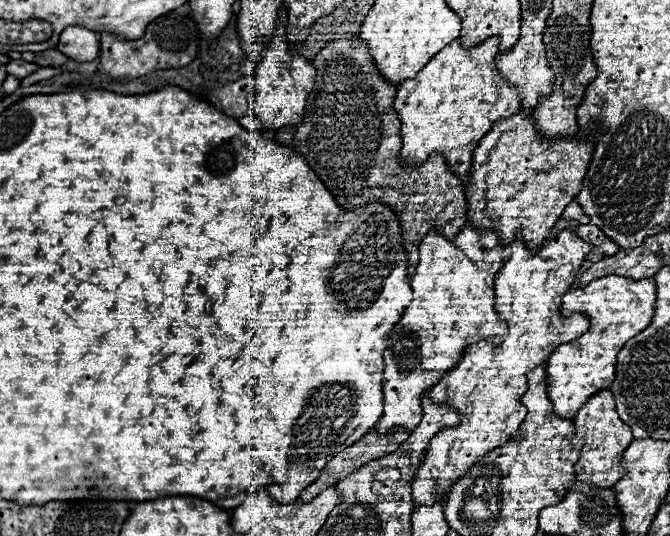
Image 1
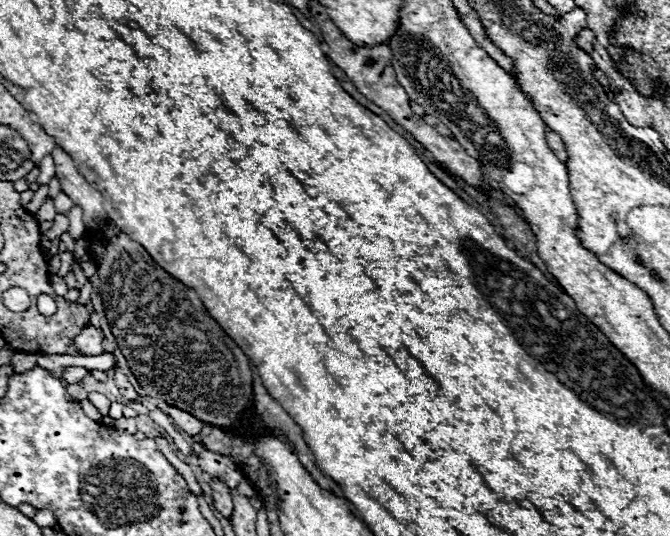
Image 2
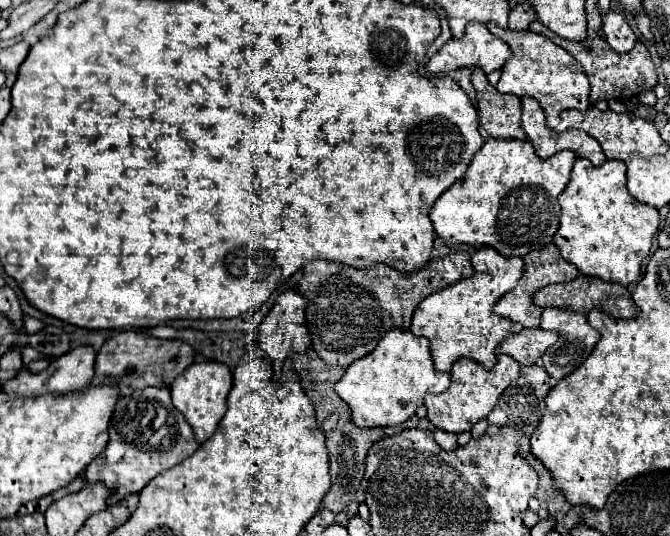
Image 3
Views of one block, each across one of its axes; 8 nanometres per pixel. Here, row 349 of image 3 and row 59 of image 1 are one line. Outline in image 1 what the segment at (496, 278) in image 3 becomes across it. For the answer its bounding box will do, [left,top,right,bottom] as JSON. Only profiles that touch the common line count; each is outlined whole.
[396,36,520,176]

